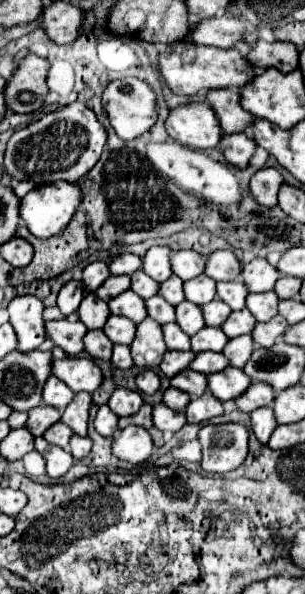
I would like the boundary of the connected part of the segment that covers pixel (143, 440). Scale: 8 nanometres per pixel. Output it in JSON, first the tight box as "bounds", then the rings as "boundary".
{"bounds":[111,425,153,465],"boundary":[[[129,425],[113,437],[111,451],[115,457],[119,457],[127,463],[139,465],[145,459],[149,459],[149,455],[153,453],[153,441],[151,441],[147,429],[137,427],[137,425]]]}

